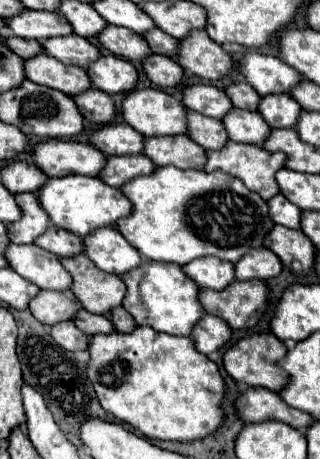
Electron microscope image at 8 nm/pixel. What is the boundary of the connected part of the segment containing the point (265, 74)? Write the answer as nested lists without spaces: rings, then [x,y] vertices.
[[[248,52],[242,60],[238,60],[238,72],[260,96],[288,92],[288,88],[302,80],[300,74],[294,68],[288,68],[288,64],[280,62],[280,58],[260,52]]]

